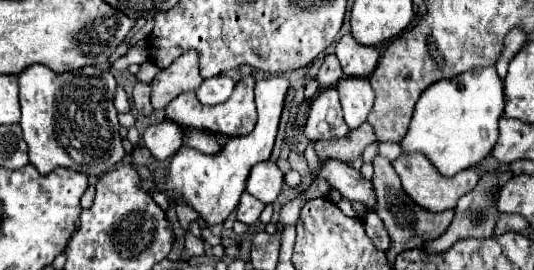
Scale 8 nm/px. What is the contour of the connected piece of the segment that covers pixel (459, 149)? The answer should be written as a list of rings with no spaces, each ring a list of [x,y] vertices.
[[[494,66],[474,68],[462,76],[434,82],[422,92],[410,128],[400,142],[402,152],[422,152],[444,176],[454,176],[460,170],[480,164],[498,140],[498,120],[504,112],[506,96],[504,82]]]

